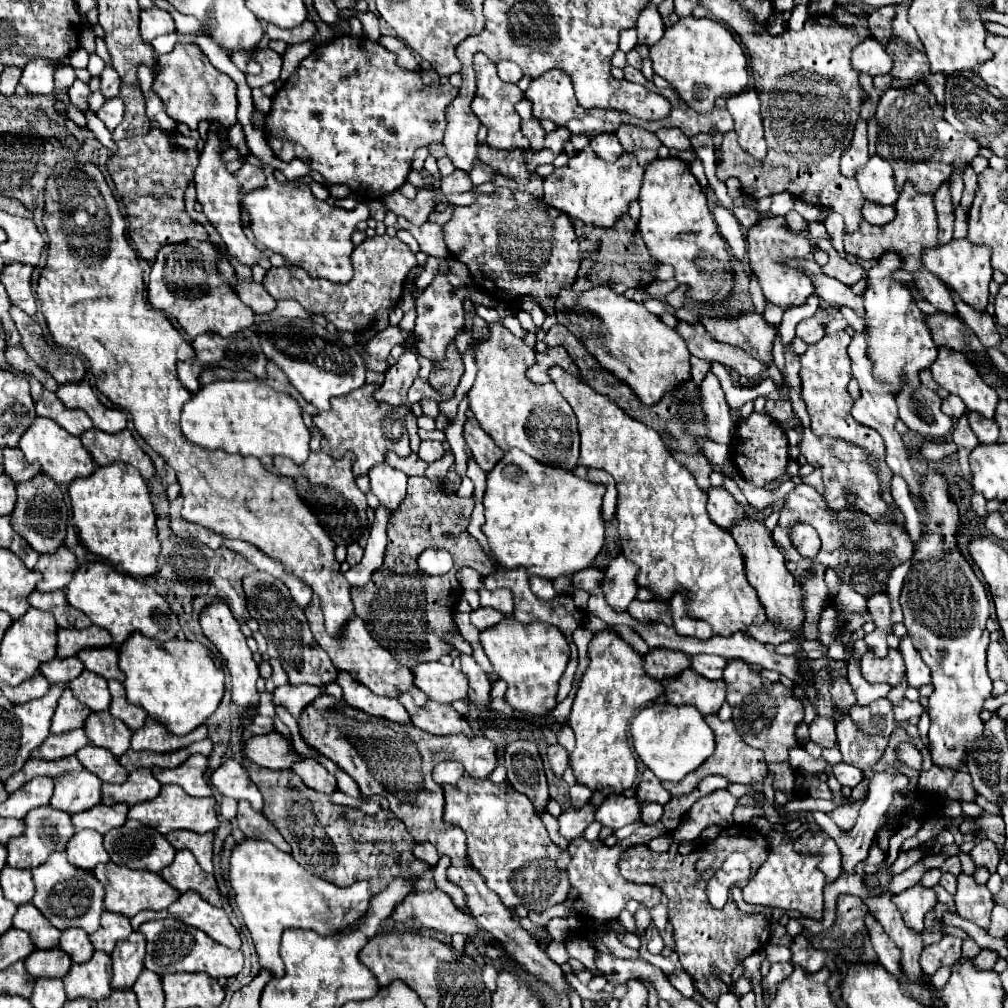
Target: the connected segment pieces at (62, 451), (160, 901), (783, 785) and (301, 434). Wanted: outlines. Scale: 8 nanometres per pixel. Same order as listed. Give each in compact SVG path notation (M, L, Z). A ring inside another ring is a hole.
M37 417L37 423L33 423L29 431L25 431L19 441L19 449L25 453L25 459L29 459L31 463L39 463L43 473L47 473L59 485L69 485L71 481L79 477L89 477L95 471L91 455L85 451L85 447L81 447L81 439L69 435L63 427L45 417Z
M109 861L105 865L97 865L93 873L105 889L105 909L113 911L113 913L119 913L119 915L125 915L125 917L135 917L143 909L163 911L181 895L161 875L151 873L151 871L137 871L137 869L117 867L115 863Z
M733 659L723 671L723 681L727 685L727 703L733 709L733 723L741 735L741 739L755 749L761 749L765 753L765 761L769 765L769 771L773 775L773 789L783 791L789 799L793 799L795 779L799 777L799 771L791 767L789 763L789 749L799 747L795 729L803 721L803 705L797 701L797 711L789 711L791 707L791 693L785 693L785 699L779 699L779 693L773 689L779 683L771 683L763 679L759 673L753 673L745 661Z
M215 381L203 385L181 409L181 431L191 443L199 443L207 449L223 449L227 453L239 455L283 455L297 465L305 463L309 457L309 429L303 423L299 403L285 393L271 389L265 381Z

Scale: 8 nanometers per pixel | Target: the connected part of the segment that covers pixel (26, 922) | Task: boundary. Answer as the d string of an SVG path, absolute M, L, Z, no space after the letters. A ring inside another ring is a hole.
M33 903L19 905L13 917L13 927L27 931L37 949L53 949L59 945L61 931L57 931L57 927L53 927Z

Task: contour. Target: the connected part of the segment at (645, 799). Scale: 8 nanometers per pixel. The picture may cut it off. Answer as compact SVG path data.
M645 769L645 773L643 773L643 779L637 787L637 797L641 799L641 803L653 803L655 801L661 805L665 805L671 799L671 795L663 789L661 781L649 769Z

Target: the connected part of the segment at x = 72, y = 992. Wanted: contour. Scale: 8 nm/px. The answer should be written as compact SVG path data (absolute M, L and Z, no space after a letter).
M95 951L87 963L73 963L69 975L63 979L67 999L89 997L93 1001L111 995L111 957L103 951Z

